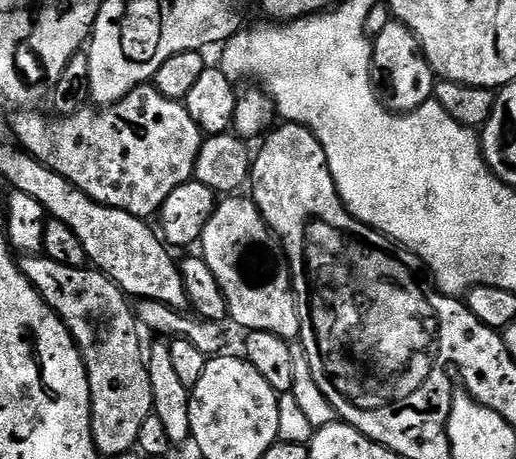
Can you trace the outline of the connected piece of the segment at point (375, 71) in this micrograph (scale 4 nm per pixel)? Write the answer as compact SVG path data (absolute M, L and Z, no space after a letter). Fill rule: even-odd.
M392 20L379 32L372 42L372 84L375 93L380 96L380 103L394 114L409 114L422 104L433 101L438 79L432 73L432 65L426 60L424 50L420 47L418 36L406 28L406 24Z

